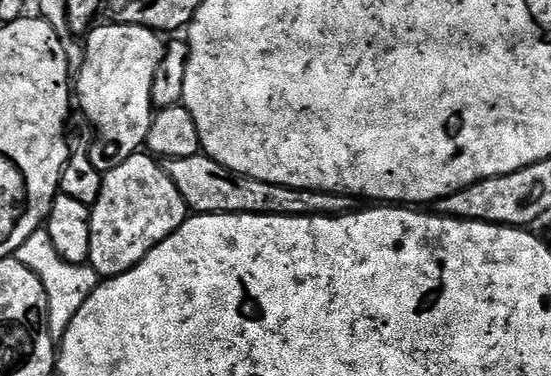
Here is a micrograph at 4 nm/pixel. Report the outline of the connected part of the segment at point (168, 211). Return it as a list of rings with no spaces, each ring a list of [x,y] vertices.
[[[146,152],[133,154],[124,160],[124,164],[105,171],[100,200],[96,200],[90,211],[92,244],[88,264],[98,273],[99,279],[120,276],[140,264],[156,244],[179,230],[187,217],[184,196],[160,165],[159,159]]]

